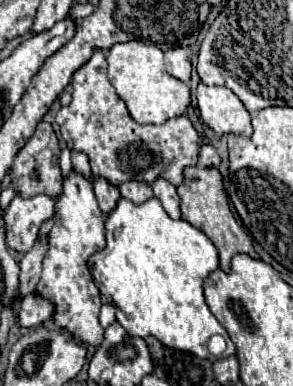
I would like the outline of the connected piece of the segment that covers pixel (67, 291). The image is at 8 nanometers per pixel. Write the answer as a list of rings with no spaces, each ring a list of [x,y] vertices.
[[[72,172],[64,178],[64,192],[56,200],[56,224],[50,230],[50,250],[44,258],[44,270],[36,290],[40,296],[54,302],[54,324],[90,346],[98,346],[102,342],[104,328],[98,322],[102,302],[88,270],[88,258],[102,250],[104,244],[104,216],[98,208],[92,182]]]

